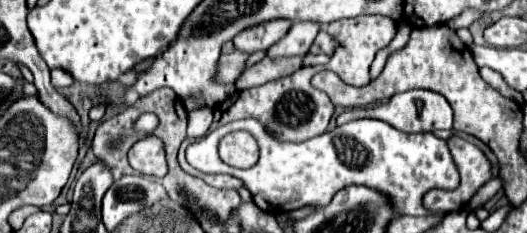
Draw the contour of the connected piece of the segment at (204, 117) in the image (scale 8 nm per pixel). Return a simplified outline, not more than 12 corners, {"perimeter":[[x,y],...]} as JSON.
{"perimeter":[[203,107],[188,115],[188,137],[204,137],[213,109]]}

